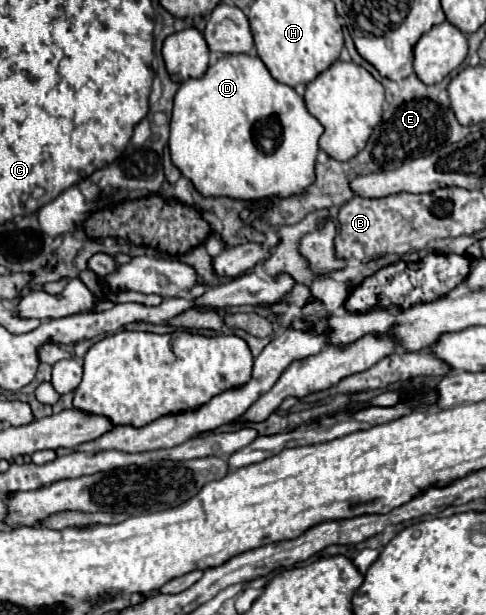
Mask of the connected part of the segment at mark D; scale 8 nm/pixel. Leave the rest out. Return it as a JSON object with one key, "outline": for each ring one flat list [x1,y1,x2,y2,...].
{"outline":[[236,54,222,56,202,78,190,78,180,84,180,90,174,96,168,146,174,166,202,196,228,196,250,202,286,198,304,192,304,188,316,180,314,164,322,132,324,128,306,110,304,100,294,92,294,88,276,82,258,56]]}

